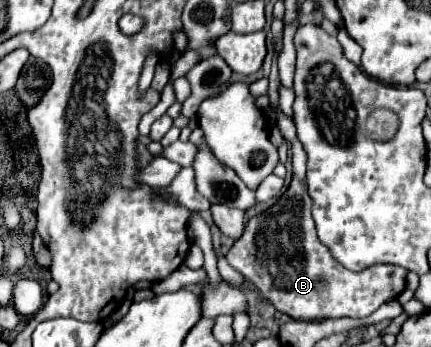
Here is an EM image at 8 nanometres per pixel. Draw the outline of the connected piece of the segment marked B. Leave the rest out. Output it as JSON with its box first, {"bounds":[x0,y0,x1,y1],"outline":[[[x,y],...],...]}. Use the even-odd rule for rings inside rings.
{"bounds":[227,103,405,321],"outline":[[[269,103],[275,113],[277,127],[281,135],[291,143],[293,151],[293,181],[285,195],[267,211],[255,215],[245,225],[243,237],[227,253],[231,267],[243,273],[277,311],[289,315],[291,319],[315,321],[315,319],[335,319],[335,317],[369,317],[381,303],[397,299],[405,289],[405,269],[397,265],[373,265],[363,271],[345,269],[329,249],[319,241],[315,223],[311,217],[311,197],[305,183],[305,151],[295,137],[295,123],[287,117],[279,105]]]}

